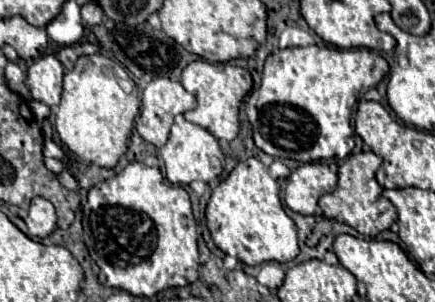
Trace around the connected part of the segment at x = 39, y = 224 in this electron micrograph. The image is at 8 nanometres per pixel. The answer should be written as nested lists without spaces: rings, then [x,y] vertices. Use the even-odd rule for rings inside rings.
[[[33,198],[29,212],[27,212],[27,228],[33,238],[47,238],[55,230],[57,214],[53,204],[47,198]]]

